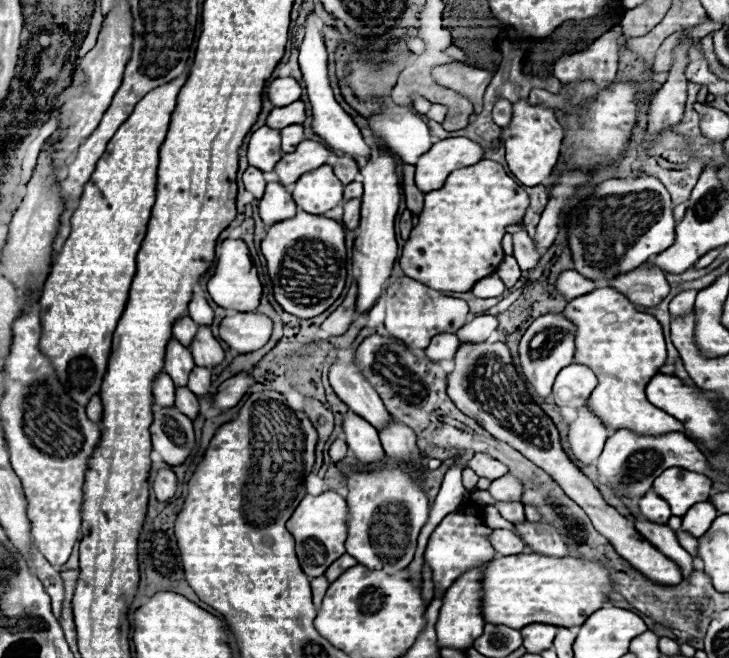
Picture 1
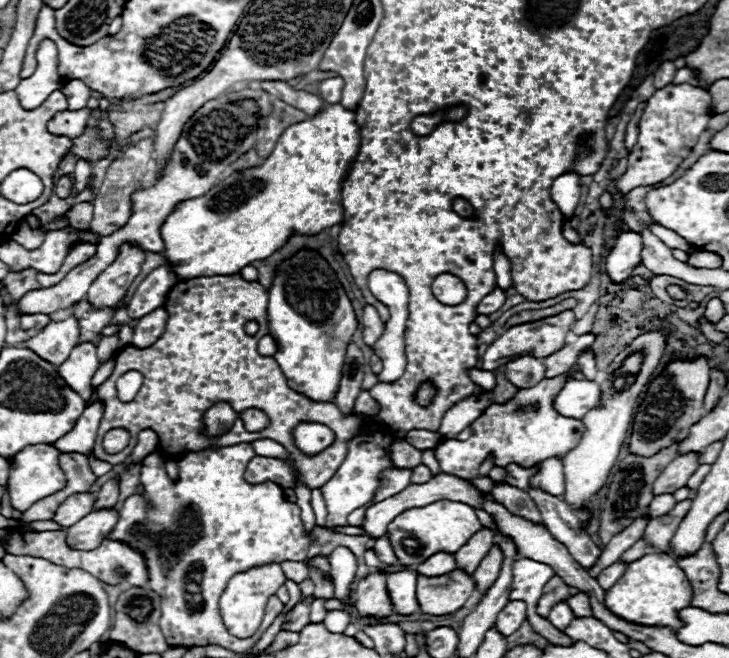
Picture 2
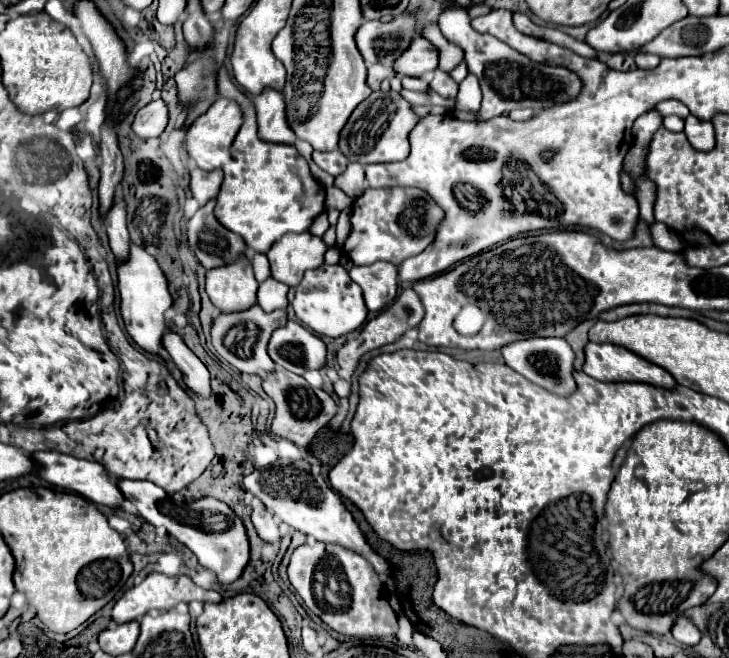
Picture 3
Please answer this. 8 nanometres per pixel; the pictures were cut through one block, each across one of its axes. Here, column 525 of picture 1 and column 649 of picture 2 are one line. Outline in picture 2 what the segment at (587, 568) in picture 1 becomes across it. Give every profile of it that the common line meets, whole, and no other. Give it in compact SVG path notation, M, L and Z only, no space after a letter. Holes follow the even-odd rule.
M646 554L634 560L624 576L606 590L606 608L630 620L632 624L670 624L670 628L682 626L678 612L690 606L692 586L686 580L686 574L678 568L678 562L668 554Z

